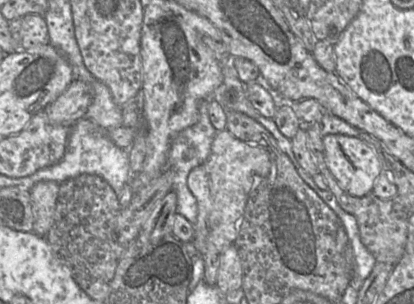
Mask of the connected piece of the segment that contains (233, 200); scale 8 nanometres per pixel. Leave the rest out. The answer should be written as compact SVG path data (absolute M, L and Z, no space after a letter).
M220 130L220 131L216 132L216 135L215 135L214 140L212 142L211 152L210 152L208 159L204 163L202 163L200 166L194 168L189 173L188 179L187 179L187 184L188 184L190 191L192 192L192 194L194 195L194 197L197 201L197 207L198 207L197 221L193 225L195 234L194 234L194 239L192 242L196 248L197 256L195 258L193 258L193 260L194 260L194 272L193 272L191 287L195 287L196 284L199 281L202 281L204 278L204 263L203 263L201 256L204 254L219 254L220 255L220 253L226 247L234 244L234 241L235 241L237 234L238 234L239 224L240 224L240 221L241 221L241 218L242 218L242 215L244 212L248 193L252 187L252 184L254 183L254 181L257 178L263 178L268 173L269 168L270 168L269 157L268 157L268 154L266 153L266 151L264 149L257 147L257 146L254 146L254 145L251 145L251 144L248 144L246 142L243 142L243 141L235 138L227 130Z

